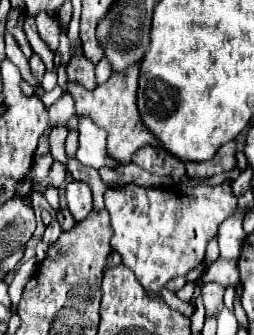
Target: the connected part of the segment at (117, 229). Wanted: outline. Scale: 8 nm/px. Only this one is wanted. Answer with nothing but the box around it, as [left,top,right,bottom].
[106,180,238,296]

